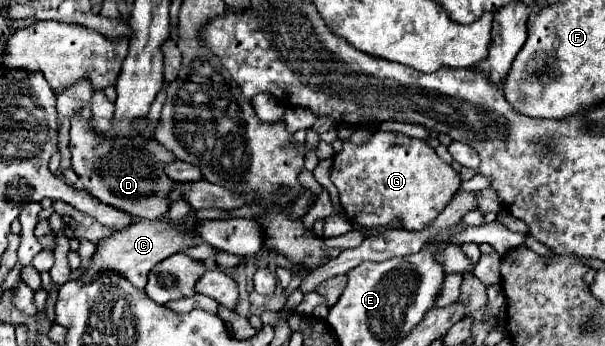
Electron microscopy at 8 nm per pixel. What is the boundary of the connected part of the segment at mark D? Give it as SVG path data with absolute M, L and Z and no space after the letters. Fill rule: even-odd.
M76 111L70 120L70 151L72 153L72 169L84 183L86 191L100 199L102 203L108 203L120 211L130 213L136 219L158 219L170 211L170 191L174 189L176 181L172 181L166 173L164 167L176 161L176 155L172 151L166 151L164 145L160 145L156 139L146 139L142 135L134 137L108 137L104 133L96 133L90 129L90 123L82 119L80 111Z

